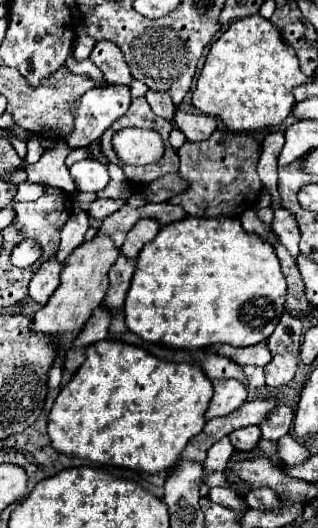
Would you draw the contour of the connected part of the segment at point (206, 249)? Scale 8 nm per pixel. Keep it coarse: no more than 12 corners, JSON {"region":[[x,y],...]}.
{"region":[[238,218],[164,226],[126,326],[168,348],[252,346],[286,280]]}

